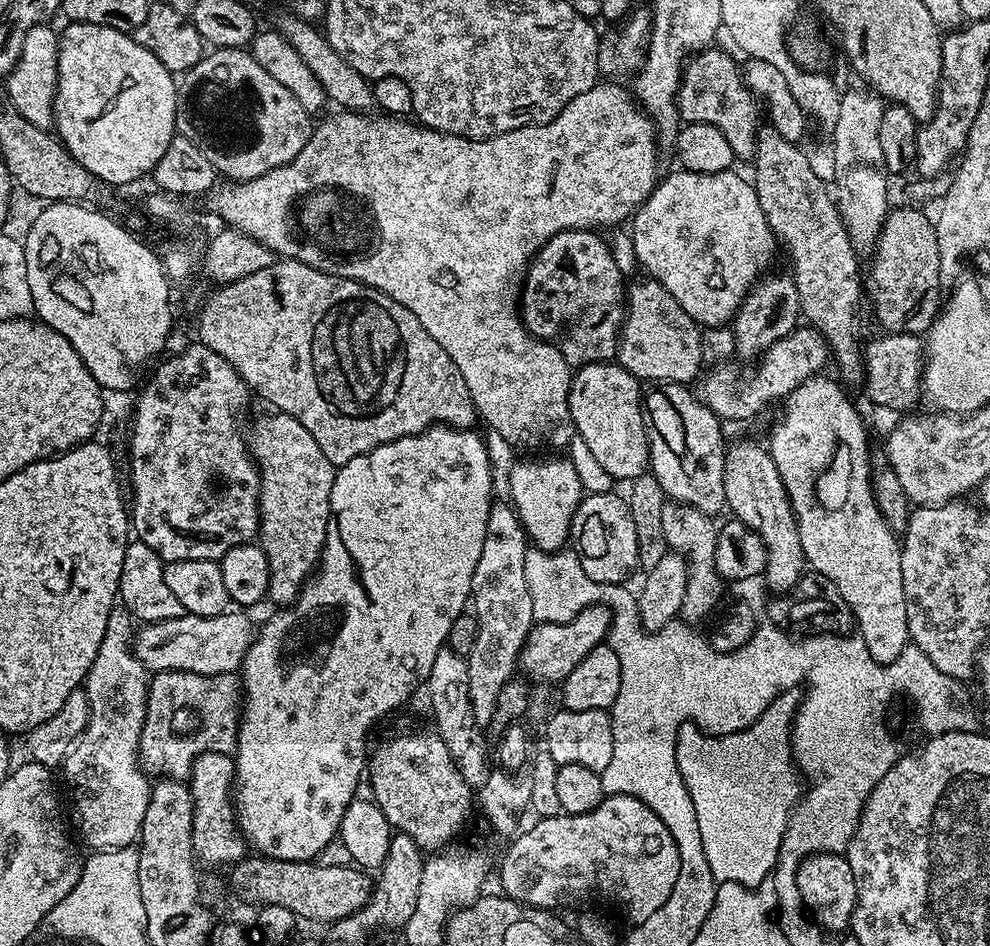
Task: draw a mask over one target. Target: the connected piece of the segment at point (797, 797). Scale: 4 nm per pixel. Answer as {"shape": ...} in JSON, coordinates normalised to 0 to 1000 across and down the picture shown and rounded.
{"shape":[[[803,730],[789,732],[777,748],[772,752],[772,756],[765,757],[764,763],[757,770],[751,770],[744,774],[732,774],[730,776],[716,776],[710,770],[704,770],[702,765],[696,763],[685,772],[683,777],[683,809],[685,818],[697,839],[697,848],[701,852],[701,865],[705,865],[705,882],[709,886],[709,903],[713,903],[713,911],[717,913],[717,924],[720,931],[732,934],[733,932],[743,932],[751,939],[763,941],[766,936],[773,933],[781,925],[784,908],[788,906],[788,895],[794,882],[796,868],[800,866],[800,860],[804,856],[805,850],[810,845],[810,832],[808,833],[809,817],[804,811],[804,800],[800,794],[800,766],[804,760],[809,737]]]}

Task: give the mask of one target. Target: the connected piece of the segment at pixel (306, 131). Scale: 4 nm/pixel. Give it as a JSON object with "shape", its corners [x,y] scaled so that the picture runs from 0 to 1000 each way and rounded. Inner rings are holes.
{"shape":[[[246,51],[211,54],[194,73],[185,77],[178,94],[179,141],[193,148],[203,147],[201,154],[212,175],[216,175],[223,187],[234,192],[265,188],[265,184],[292,173],[315,145],[316,134],[316,124],[307,115],[305,108],[301,108],[301,104],[297,104],[297,99],[293,99],[285,87],[280,87],[271,75],[265,74],[265,70],[257,66],[254,54]],[[206,114],[214,118],[231,118],[231,123],[226,131],[212,132],[205,148],[202,145],[202,130],[206,127]]]}

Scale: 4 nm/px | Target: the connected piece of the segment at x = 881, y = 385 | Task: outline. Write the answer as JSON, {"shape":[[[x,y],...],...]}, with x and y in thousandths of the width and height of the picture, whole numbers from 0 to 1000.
{"shape":[[[919,351],[889,353],[886,359],[872,365],[873,401],[877,419],[893,431],[921,431],[931,419],[931,399],[933,382],[931,379],[931,359],[928,354]]]}

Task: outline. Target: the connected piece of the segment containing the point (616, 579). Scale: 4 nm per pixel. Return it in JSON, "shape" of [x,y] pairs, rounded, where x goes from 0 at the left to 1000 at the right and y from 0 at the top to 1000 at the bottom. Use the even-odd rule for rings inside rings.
{"shape":[[[621,519],[600,520],[591,523],[578,549],[577,574],[582,588],[588,594],[588,603],[605,617],[630,617],[643,599],[644,564],[640,564],[640,548],[634,538],[634,530]]]}

